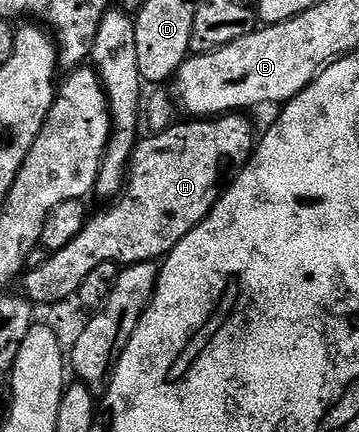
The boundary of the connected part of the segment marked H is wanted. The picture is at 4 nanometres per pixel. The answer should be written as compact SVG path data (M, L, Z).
M240 112L212 116L207 120L188 121L192 122L184 122L181 126L173 124L167 130L153 133L150 138L141 137L137 141L126 171L126 181L115 201L105 205L108 206L105 210L100 210L97 214L95 211L88 223L80 229L78 236L66 244L66 248L49 253L42 268L34 268L23 275L22 286L24 282L29 302L37 307L53 308L68 299L75 299L80 293L82 280L86 280L86 276L90 276L98 264L115 262L123 268L139 262L159 263L216 207L222 187L243 170L252 156L252 122Z

